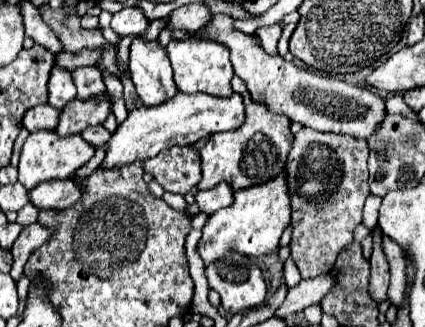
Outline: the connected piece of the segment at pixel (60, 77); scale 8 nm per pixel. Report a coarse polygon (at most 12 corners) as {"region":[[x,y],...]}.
{"region":[[52,68],[48,104],[64,108],[76,96],[66,68]]}

